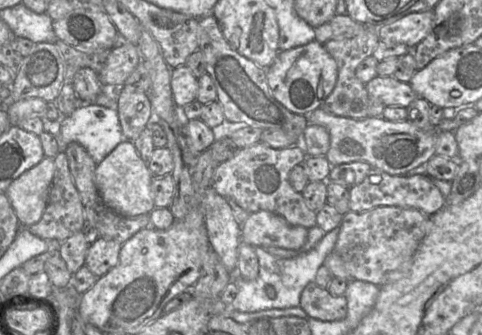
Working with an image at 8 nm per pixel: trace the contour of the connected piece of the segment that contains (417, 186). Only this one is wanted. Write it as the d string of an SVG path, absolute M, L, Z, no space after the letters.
M371 168L360 184L349 188L349 193L352 212L364 212L379 206L397 206L417 209L432 216L446 204L445 197L428 175L389 175L377 168Z

